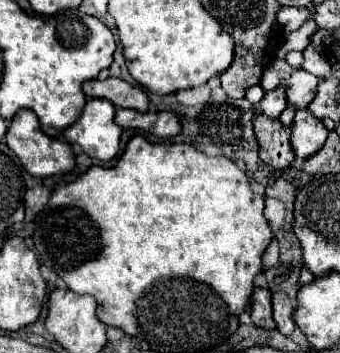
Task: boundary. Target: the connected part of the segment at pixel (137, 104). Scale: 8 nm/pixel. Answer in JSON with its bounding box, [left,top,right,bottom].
[83,78,149,112]

